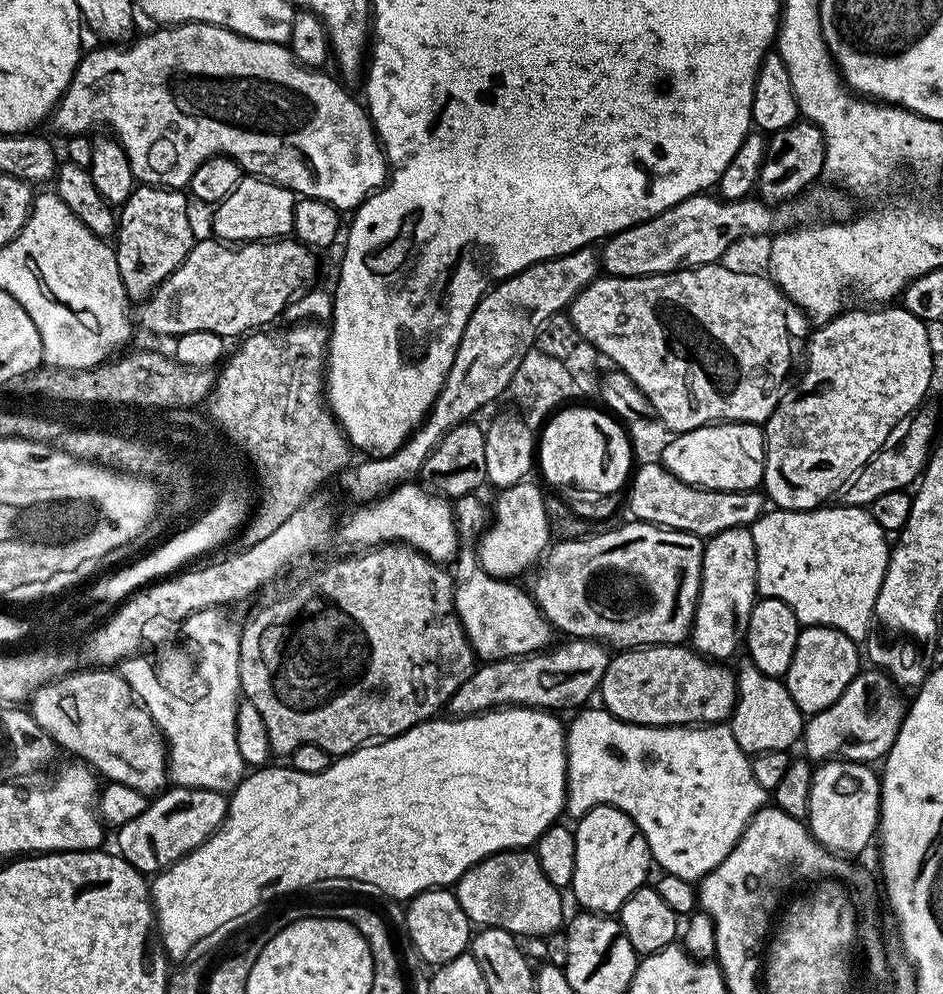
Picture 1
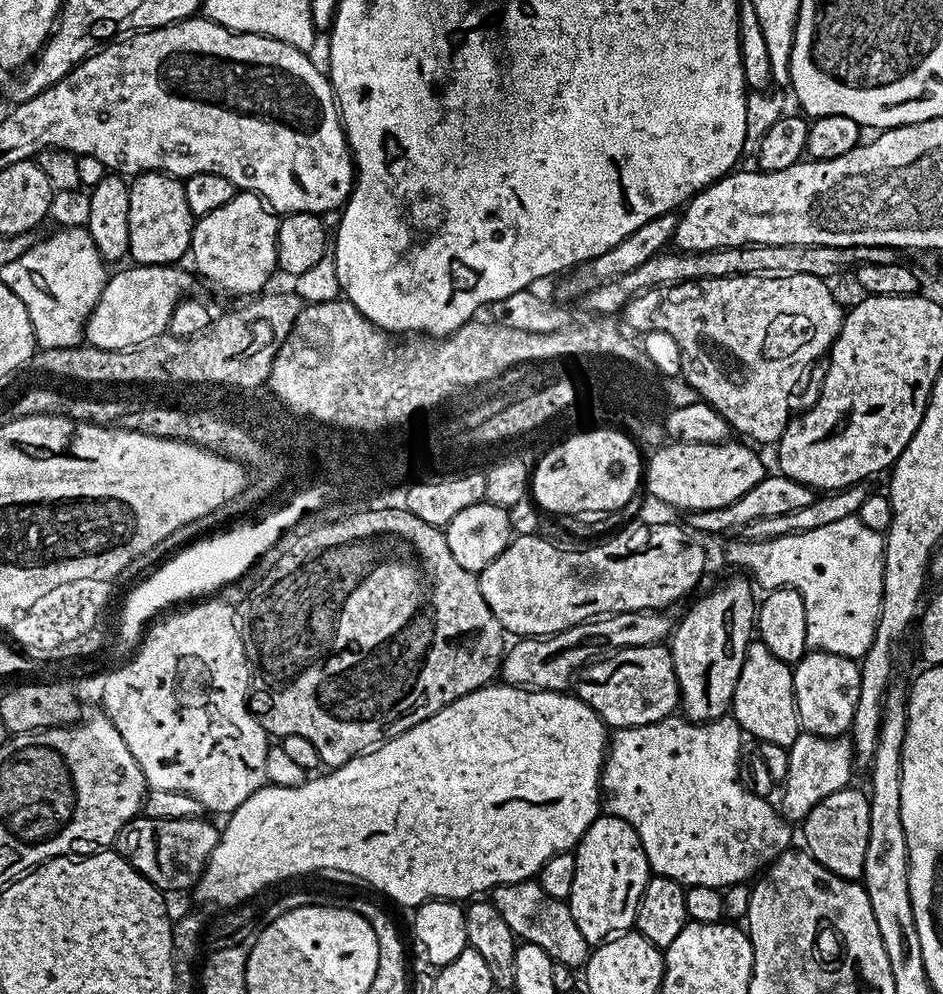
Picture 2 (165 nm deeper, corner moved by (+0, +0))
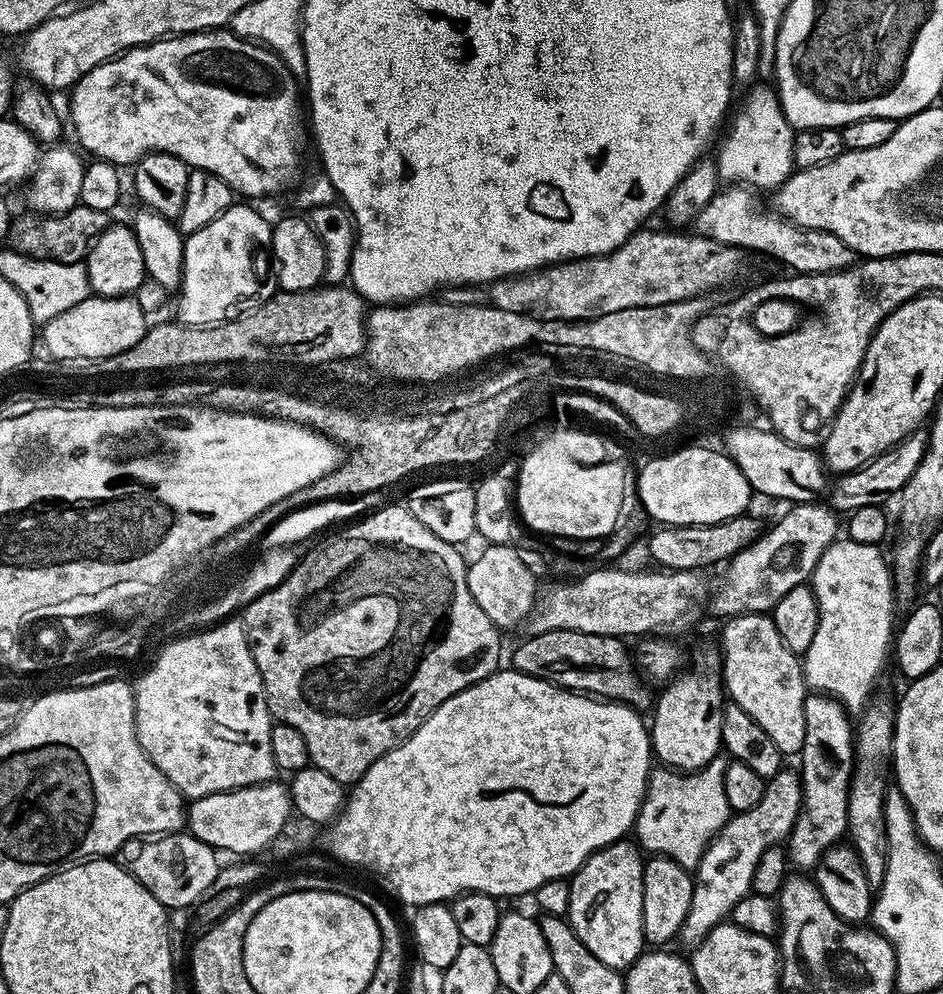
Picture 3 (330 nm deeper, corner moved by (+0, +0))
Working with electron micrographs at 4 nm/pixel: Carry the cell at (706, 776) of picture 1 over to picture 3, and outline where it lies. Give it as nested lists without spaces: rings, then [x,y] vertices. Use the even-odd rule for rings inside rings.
[[[717,758],[696,772],[686,773],[675,771],[667,766],[653,767],[648,777],[648,793],[644,796],[639,814],[636,815],[634,829],[635,839],[645,853],[665,856],[678,862],[678,866],[689,870],[695,870],[699,866],[704,849],[730,818],[730,809],[726,802],[726,786],[724,785],[724,771],[728,763],[727,759]]]

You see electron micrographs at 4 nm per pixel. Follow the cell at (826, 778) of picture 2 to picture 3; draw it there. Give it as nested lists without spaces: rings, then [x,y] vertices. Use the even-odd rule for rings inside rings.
[[[788,771],[774,774],[774,778],[764,785],[762,802],[758,802],[754,810],[735,813],[704,849],[700,864],[694,870],[692,901],[686,922],[680,927],[679,943],[687,946],[701,944],[710,929],[725,923],[738,902],[752,892],[754,866],[758,866],[758,858],[762,858],[766,849],[779,845],[791,832],[800,814],[804,795],[799,775]]]

